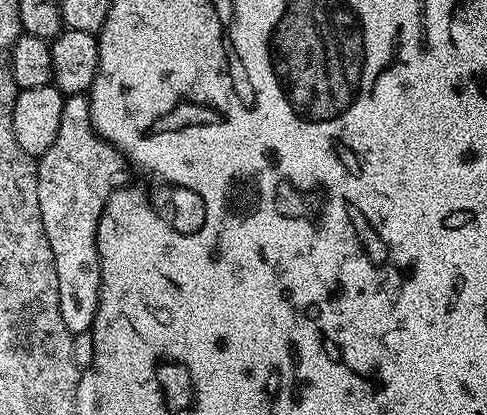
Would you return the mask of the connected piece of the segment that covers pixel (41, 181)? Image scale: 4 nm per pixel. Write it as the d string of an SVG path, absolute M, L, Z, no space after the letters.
M88 95L66 96L63 106L63 118L59 118L59 134L55 134L55 142L47 146L47 150L37 160L37 189L39 190L39 210L43 218L43 230L47 234L47 242L51 242L51 254L55 258L55 274L59 278L59 310L63 313L63 323L67 330L74 334L78 332L89 332L95 322L95 310L99 306L99 290L101 289L101 263L99 262L99 250L97 249L97 227L99 218L111 198L111 194L116 192L119 187L117 179L121 176L121 171L127 168L127 161L118 152L115 146L111 146L93 128L91 122L91 110L89 109Z

